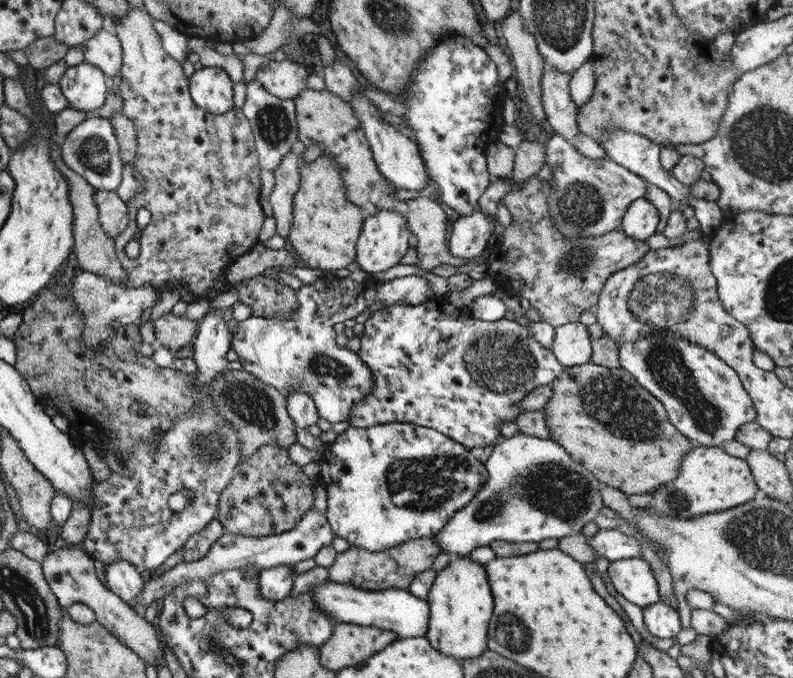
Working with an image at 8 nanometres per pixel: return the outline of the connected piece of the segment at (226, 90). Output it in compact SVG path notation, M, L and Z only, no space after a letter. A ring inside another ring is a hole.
M203 66L188 78L191 100L203 112L217 115L226 113L233 106L233 81L219 67Z

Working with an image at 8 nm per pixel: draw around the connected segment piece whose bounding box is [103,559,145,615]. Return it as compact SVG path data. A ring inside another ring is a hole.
M115 559L104 564L103 576L107 588L141 615L143 610L137 609L132 602L143 587L145 574L127 559Z

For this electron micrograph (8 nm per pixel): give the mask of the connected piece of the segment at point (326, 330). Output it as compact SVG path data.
M415 275L393 278L383 283L374 282L373 286L365 286L362 282L356 282L349 277L321 276L317 281L301 285L294 291L297 298L297 309L291 313L291 317L285 320L283 317L248 317L243 322L237 322L233 328L233 336L230 340L230 348L237 353L237 364L235 366L253 374L262 384L275 388L283 394L301 392L313 400L318 418L327 422L343 422L349 415L351 403L366 396L371 389L373 374L367 369L361 360L353 352L340 348L334 342L333 325L343 323L345 320L355 319L355 316L367 306L373 304L393 305L418 305L434 298L427 280Z

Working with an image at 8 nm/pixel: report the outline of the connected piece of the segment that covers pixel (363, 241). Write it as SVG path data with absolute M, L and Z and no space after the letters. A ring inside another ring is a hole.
M377 209L375 213L363 219L361 232L356 240L354 261L365 273L383 272L397 264L401 256L405 254L408 238L407 221L401 213L391 209Z

